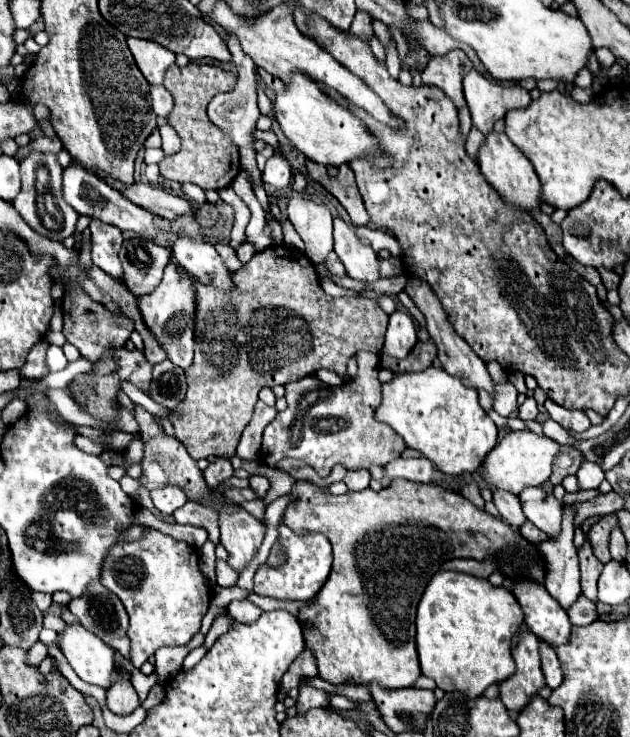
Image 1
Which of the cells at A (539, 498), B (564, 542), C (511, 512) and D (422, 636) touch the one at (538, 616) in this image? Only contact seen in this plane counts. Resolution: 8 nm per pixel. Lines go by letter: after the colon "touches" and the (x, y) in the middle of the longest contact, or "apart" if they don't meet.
A: apart
B: touches (554, 598)
C: apart
D: touches (518, 603)

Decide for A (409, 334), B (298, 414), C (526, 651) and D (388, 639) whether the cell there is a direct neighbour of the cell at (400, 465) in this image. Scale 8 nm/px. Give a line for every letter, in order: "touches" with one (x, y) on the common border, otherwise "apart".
A: apart
B: touches (392, 460)
C: apart
D: touches (406, 479)

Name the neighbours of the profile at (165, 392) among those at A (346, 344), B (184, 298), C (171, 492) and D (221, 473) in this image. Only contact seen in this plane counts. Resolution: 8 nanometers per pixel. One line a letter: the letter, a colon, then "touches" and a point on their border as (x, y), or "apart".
A: touches (186, 390)
B: touches (175, 365)
C: apart
D: apart

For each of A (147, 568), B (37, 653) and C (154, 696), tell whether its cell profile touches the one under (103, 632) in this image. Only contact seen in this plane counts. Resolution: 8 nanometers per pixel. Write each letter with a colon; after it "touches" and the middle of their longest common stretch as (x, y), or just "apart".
A: touches (126, 615)
B: apart
C: apart

